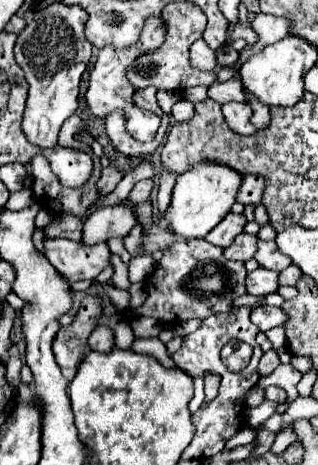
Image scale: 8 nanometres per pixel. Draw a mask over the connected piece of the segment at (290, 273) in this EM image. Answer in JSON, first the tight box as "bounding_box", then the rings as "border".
{"bounding_box":[278,266,302,286],"border":[[[288,266],[278,274],[278,280],[280,280],[280,286],[294,286],[294,282],[298,282],[300,276],[302,272],[298,270],[298,266]]]}

